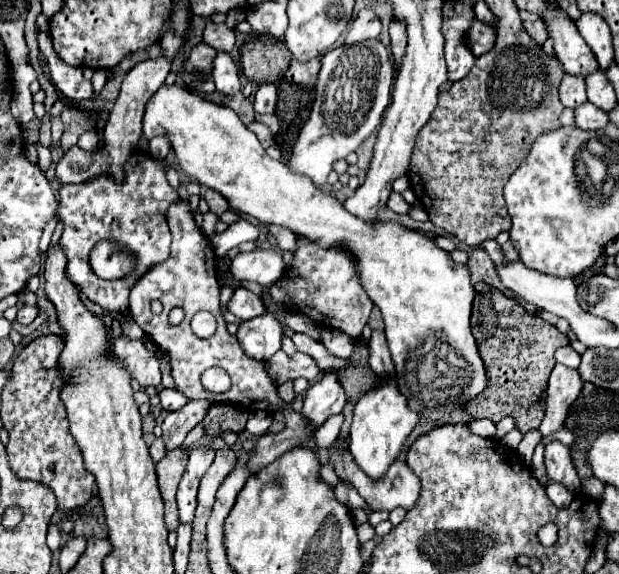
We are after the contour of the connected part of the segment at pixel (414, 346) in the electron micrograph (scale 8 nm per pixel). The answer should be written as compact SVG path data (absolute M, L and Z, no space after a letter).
M177 83L161 85L145 105L143 137L153 139L159 135L169 139L171 149L175 151L185 175L197 181L199 185L205 185L213 191L221 191L233 211L247 213L259 223L275 223L287 227L293 233L305 235L307 239L323 247L341 245L357 257L361 285L365 287L369 299L381 309L385 321L385 335L397 371L397 387L405 395L409 409L415 411L421 419L439 421L447 415L447 411L451 413L455 409L465 407L471 399L475 399L487 389L487 369L471 331L473 287L469 281L467 265L453 263L449 259L449 253L439 249L423 233L417 233L397 223L377 221L375 225L371 225L349 215L329 191L315 189L307 177L293 175L285 163L271 159L261 147L255 133L251 133L243 125L243 121L233 109L201 99L199 95L193 95Z

